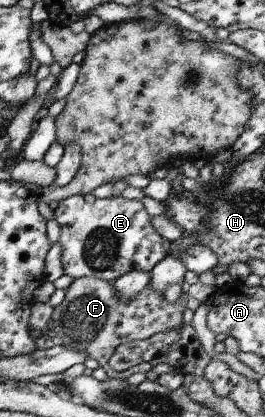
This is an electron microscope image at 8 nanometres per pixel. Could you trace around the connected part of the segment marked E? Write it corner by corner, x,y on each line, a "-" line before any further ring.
72,195
58,201
53,213
60,231
61,267
67,277
85,276
112,283
131,270
148,272
169,251
169,241
154,231
140,200

